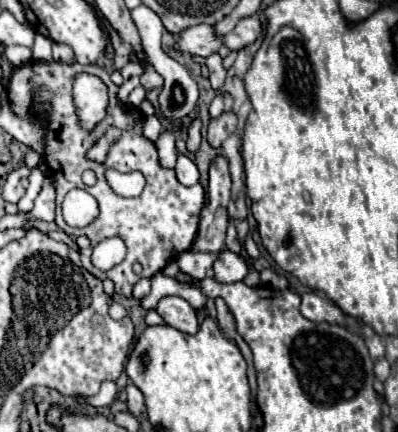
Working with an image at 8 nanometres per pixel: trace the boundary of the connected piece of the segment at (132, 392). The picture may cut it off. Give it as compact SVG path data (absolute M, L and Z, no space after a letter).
M127 384L125 392L127 392L127 410L129 410L129 414L139 416L139 414L141 414L141 408L145 408L141 390L139 390L135 384Z

